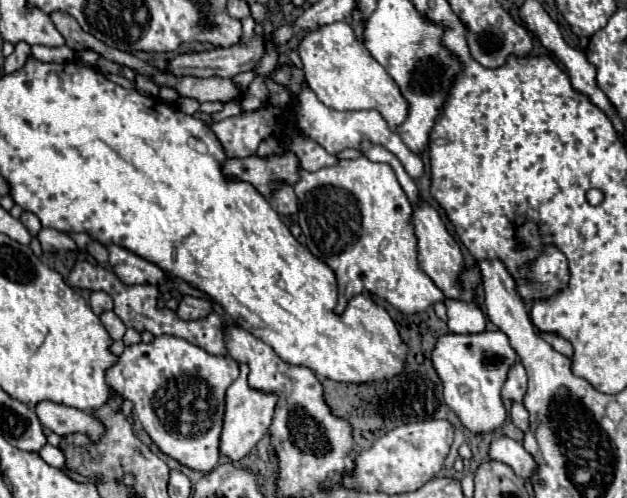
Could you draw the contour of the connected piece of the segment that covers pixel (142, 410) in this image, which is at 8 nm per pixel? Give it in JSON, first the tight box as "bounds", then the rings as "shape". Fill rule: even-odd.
{"bounds":[106,336,236,472],"shape":[[[158,336],[150,344],[128,346],[118,362],[106,370],[106,382],[134,404],[134,418],[142,422],[158,448],[200,472],[210,472],[218,464],[224,394],[236,378],[236,360],[208,354],[200,346],[174,336]]]}

